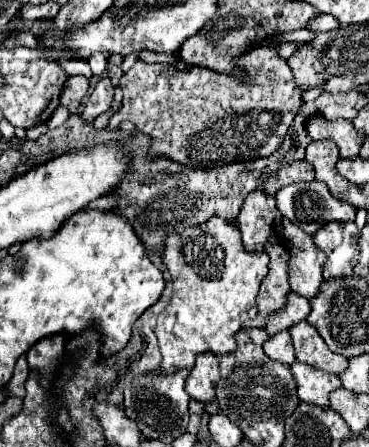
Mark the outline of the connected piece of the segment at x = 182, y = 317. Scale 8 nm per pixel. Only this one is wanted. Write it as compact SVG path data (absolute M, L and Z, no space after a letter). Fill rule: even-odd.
M211 217L203 225L167 237L163 253L165 265L173 275L173 297L155 325L163 355L161 371L175 373L179 369L191 369L199 353L233 353L237 349L235 333L247 319L257 317L255 297L269 271L267 253L247 253L239 229L221 221L221 217Z

